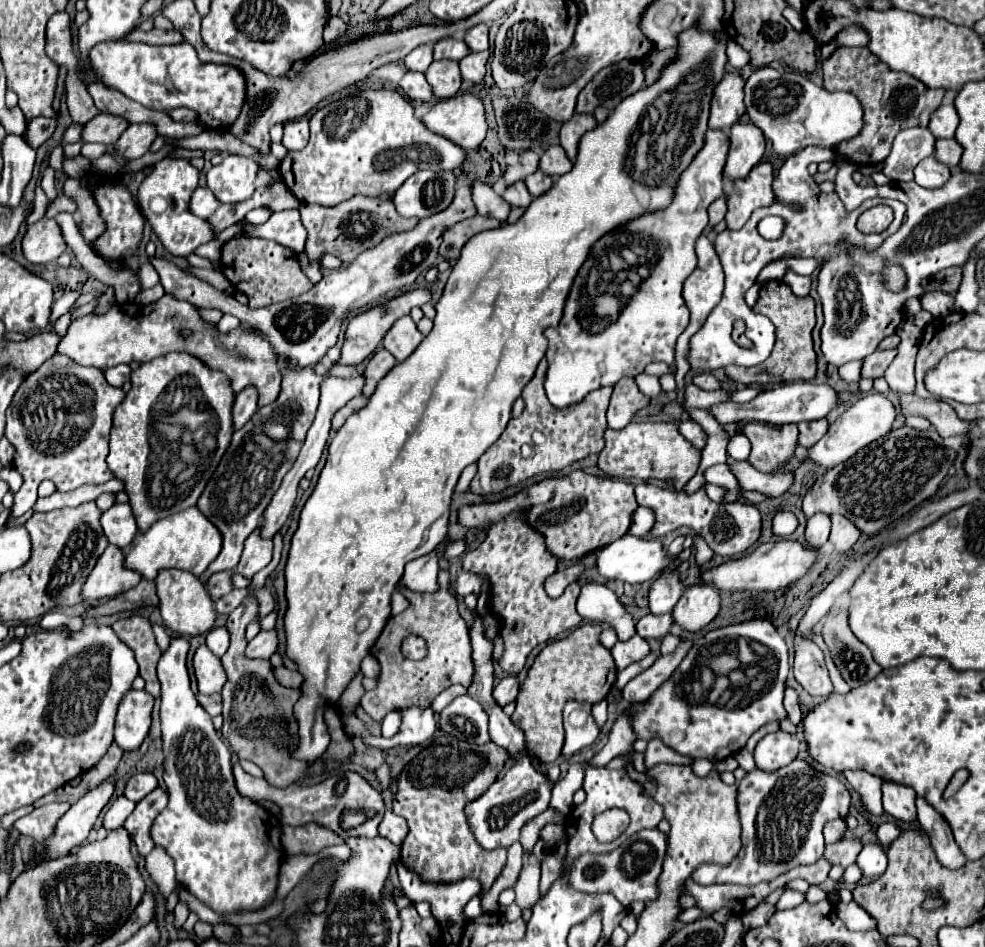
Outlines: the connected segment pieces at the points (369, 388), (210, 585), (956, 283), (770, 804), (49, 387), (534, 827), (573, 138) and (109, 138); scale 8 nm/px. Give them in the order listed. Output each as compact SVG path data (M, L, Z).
M378 349L378 351L370 357L370 361L368 361L368 365L366 365L364 373L362 373L362 377L366 379L366 385L364 385L364 389L362 389L362 395L366 395L366 399L374 393L378 381L380 381L394 365L396 365L396 359L394 359L394 355L390 355L390 351L386 351L386 349Z
M222 571L222 573L214 573L208 577L206 581L206 589L212 597L212 601L218 601L222 595L228 595L232 591L232 579L230 579L230 571Z
M948 267L942 275L938 275L938 281L926 279L926 283L922 283L922 287L924 287L924 293L928 293L932 289L940 289L944 293L956 295L960 289L960 283L962 283L962 267Z
M794 759L790 765L774 771L750 771L740 783L738 783L738 815L742 823L742 853L736 861L732 861L726 867L720 865L702 865L692 873L692 879L698 885L712 885L712 883L744 883L744 885L756 885L760 881L772 881L780 873L796 867L796 865L808 865L822 857L824 853L824 837L822 827L836 819L846 817L850 807L850 793L844 787L844 783L838 777L824 775L814 771L806 761Z
M54 355L38 371L28 375L6 411L4 437L16 447L14 467L24 477L24 485L14 495L10 517L20 517L38 499L38 485L44 479L56 483L58 491L72 491L84 483L106 483L114 475L106 465L112 413L126 393L106 383L104 373L82 367L64 355Z
M544 811L542 815L536 815L534 819L530 819L530 823L526 823L526 827L522 827L520 831L520 843L524 847L524 853L530 853L534 843L538 841L538 833L544 825L548 825L550 821L554 821L554 813L552 811Z
M574 113L572 119L562 125L562 129L560 129L560 145L566 151L570 161L574 161L574 157L576 157L580 137L586 131L594 129L594 127L596 127L596 121L594 121L592 115L578 115L578 113Z
M100 113L94 119L90 119L84 125L82 131L82 141L92 141L92 143L102 143L102 145L114 145L120 135L126 131L130 123L126 123L126 119L118 117L118 115L110 115L110 113Z

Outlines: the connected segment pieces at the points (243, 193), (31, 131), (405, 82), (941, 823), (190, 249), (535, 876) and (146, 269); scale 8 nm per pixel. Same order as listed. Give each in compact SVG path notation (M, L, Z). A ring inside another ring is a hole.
M224 155L220 165L206 173L206 185L216 193L220 203L238 203L252 197L258 165L250 157Z
M38 117L38 119L32 119L28 123L28 129L26 129L24 139L26 139L28 145L32 145L34 149L38 149L54 133L56 127L57 120L54 118Z
M406 71L406 75L400 81L400 89L414 103L426 103L432 99L432 89L430 89L424 73Z
M920 797L916 799L916 809L918 809L918 821L922 825L922 831L928 835L938 861L948 869L962 867L966 863L966 857L956 845L952 831L948 823L944 821L944 817Z
M166 157L150 169L150 173L144 177L144 181L138 187L138 203L142 207L144 217L152 225L156 237L162 241L164 249L174 257L188 257L196 251L196 247L210 243L212 239L218 239L224 244L232 235L242 231L238 224L224 231L214 231L206 219L198 219L198 215L190 211L190 197L198 187L198 175L200 175L198 169L194 169L186 159Z
M524 855L524 869L514 885L516 905L520 909L532 907L540 897L540 863L534 855Z
M150 263L142 264L138 268L138 276L143 289L152 288L160 282L157 271Z

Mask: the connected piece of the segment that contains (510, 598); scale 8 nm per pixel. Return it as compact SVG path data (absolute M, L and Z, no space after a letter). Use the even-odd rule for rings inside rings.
M516 511L508 517L494 523L488 531L488 537L478 549L464 555L464 571L488 575L492 581L490 591L490 609L500 617L506 651L500 659L500 665L506 673L516 675L522 671L530 651L574 627L580 625L582 617L576 613L576 601L579 584L571 583L557 599L552 599L544 591L544 579L552 575L558 565L558 559L550 555L544 535L534 531L526 519L528 511Z

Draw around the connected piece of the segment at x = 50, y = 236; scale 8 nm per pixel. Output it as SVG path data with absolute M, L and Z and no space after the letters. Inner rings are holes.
M40 219L38 223L30 225L22 239L22 251L24 257L36 265L56 261L66 251L58 223L54 219Z

